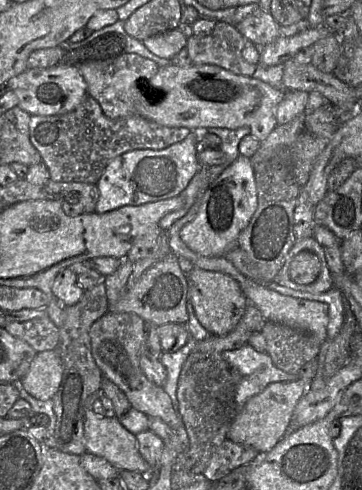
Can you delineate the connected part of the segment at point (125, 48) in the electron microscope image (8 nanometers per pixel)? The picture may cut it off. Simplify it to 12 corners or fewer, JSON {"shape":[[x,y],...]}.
{"shape":[[124,21],[93,31],[59,64],[76,65],[136,53],[172,64],[128,35]]}

